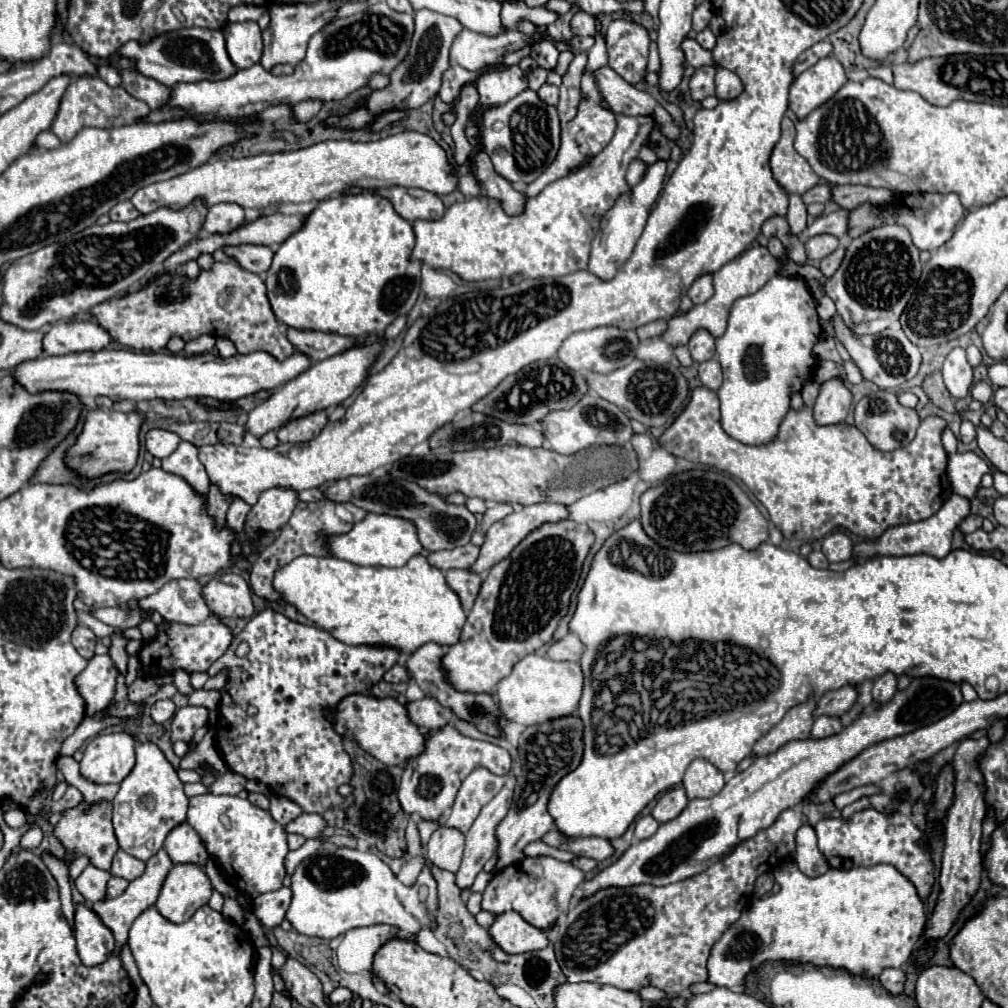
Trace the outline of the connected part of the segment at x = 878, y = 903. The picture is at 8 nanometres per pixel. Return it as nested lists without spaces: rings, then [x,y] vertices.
[[[794,860],[782,862],[774,870],[776,882],[780,882],[780,892],[766,898],[754,898],[740,914],[740,918],[720,936],[712,946],[708,958],[708,982],[722,988],[736,988],[746,984],[746,976],[758,970],[766,960],[814,964],[844,968],[852,974],[876,978],[884,968],[900,968],[912,956],[912,948],[920,938],[926,912],[914,884],[904,878],[894,866],[878,864],[870,868],[850,868],[836,870],[830,868],[826,874],[810,878],[796,868]]]

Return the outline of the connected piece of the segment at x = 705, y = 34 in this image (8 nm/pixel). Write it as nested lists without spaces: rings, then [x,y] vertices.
[[[704,28],[704,30],[698,34],[696,42],[698,42],[702,48],[706,48],[706,50],[712,50],[712,48],[716,46],[716,36],[712,34],[712,30],[710,30],[710,28]]]

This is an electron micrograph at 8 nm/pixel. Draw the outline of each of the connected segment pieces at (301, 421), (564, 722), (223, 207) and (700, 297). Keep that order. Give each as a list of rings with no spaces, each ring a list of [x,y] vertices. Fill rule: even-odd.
[[[312,412],[308,416],[288,420],[282,428],[276,430],[280,442],[308,442],[318,436],[318,432],[328,424],[328,412]]]
[[[576,714],[562,716],[560,720],[548,720],[548,724],[536,724],[532,728],[526,728],[518,740],[518,756],[522,764],[522,774],[516,778],[514,798],[510,812],[500,822],[496,836],[500,842],[498,848],[498,866],[496,870],[502,870],[510,864],[518,864],[524,854],[522,848],[534,840],[540,840],[546,832],[554,828],[554,820],[548,814],[548,798],[556,784],[574,768],[578,768],[582,754],[584,754],[584,724],[580,724],[580,718]]]
[[[214,204],[206,216],[204,230],[210,234],[228,234],[246,224],[244,208],[238,204]]]
[[[704,274],[704,276],[694,280],[694,284],[688,290],[688,296],[690,296],[690,300],[694,304],[704,304],[706,300],[712,298],[712,292],[714,292],[714,288],[712,288],[712,274]]]

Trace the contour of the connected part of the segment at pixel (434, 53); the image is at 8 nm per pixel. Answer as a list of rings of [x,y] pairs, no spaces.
[[[418,10],[414,14],[414,22],[416,22],[416,30],[412,36],[412,48],[408,52],[408,56],[390,72],[390,84],[382,90],[372,90],[370,94],[366,94],[356,108],[350,108],[346,114],[332,114],[324,120],[326,128],[338,128],[338,130],[366,130],[372,120],[376,120],[376,116],[382,116],[384,112],[392,110],[392,108],[400,108],[402,112],[420,108],[422,104],[426,104],[430,98],[434,98],[440,90],[440,82],[442,82],[442,72],[450,66],[448,62],[448,54],[450,54],[450,46],[454,42],[454,38],[462,32],[462,24],[456,18],[432,12],[432,10]]]

